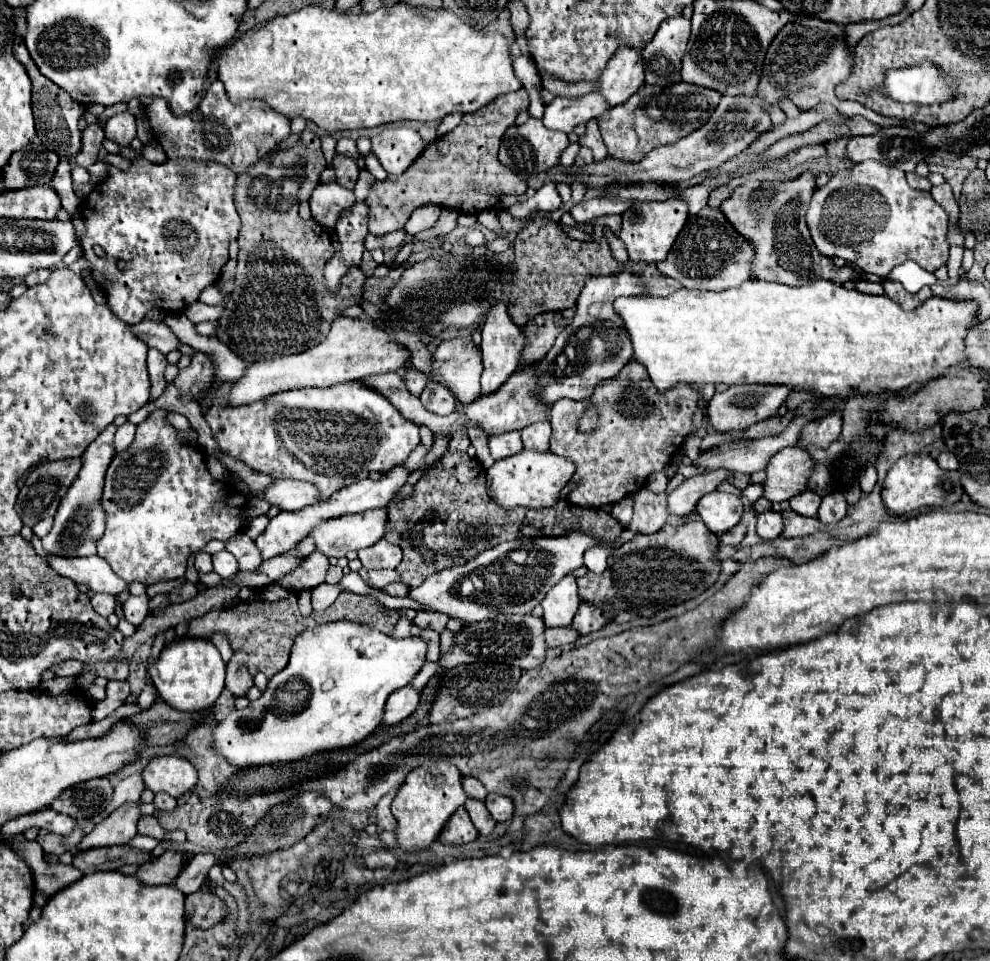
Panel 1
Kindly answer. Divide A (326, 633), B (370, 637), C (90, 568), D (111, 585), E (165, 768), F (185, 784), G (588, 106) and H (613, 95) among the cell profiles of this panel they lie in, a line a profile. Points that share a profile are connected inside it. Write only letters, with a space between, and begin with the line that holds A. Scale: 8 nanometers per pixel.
A B
C D
E F
G
H

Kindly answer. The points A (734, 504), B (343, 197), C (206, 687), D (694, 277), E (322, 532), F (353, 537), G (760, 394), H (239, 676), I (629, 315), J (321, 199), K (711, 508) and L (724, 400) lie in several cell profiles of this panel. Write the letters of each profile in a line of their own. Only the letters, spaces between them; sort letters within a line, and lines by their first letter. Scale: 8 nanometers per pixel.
A K
B J
C
D
E F
G L
H
I

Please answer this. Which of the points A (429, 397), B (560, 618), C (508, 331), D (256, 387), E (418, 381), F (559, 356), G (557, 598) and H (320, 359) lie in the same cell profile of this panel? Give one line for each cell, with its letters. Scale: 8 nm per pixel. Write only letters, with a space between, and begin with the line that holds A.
A
B G
C
D H
E
F

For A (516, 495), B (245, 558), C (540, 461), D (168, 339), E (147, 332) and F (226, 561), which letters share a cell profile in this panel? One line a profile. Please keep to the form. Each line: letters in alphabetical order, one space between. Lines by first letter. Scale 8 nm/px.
A C
B
D E
F

